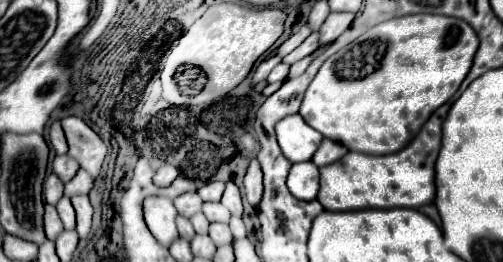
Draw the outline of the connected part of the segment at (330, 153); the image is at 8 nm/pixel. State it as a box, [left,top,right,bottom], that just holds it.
[312,139,348,167]

